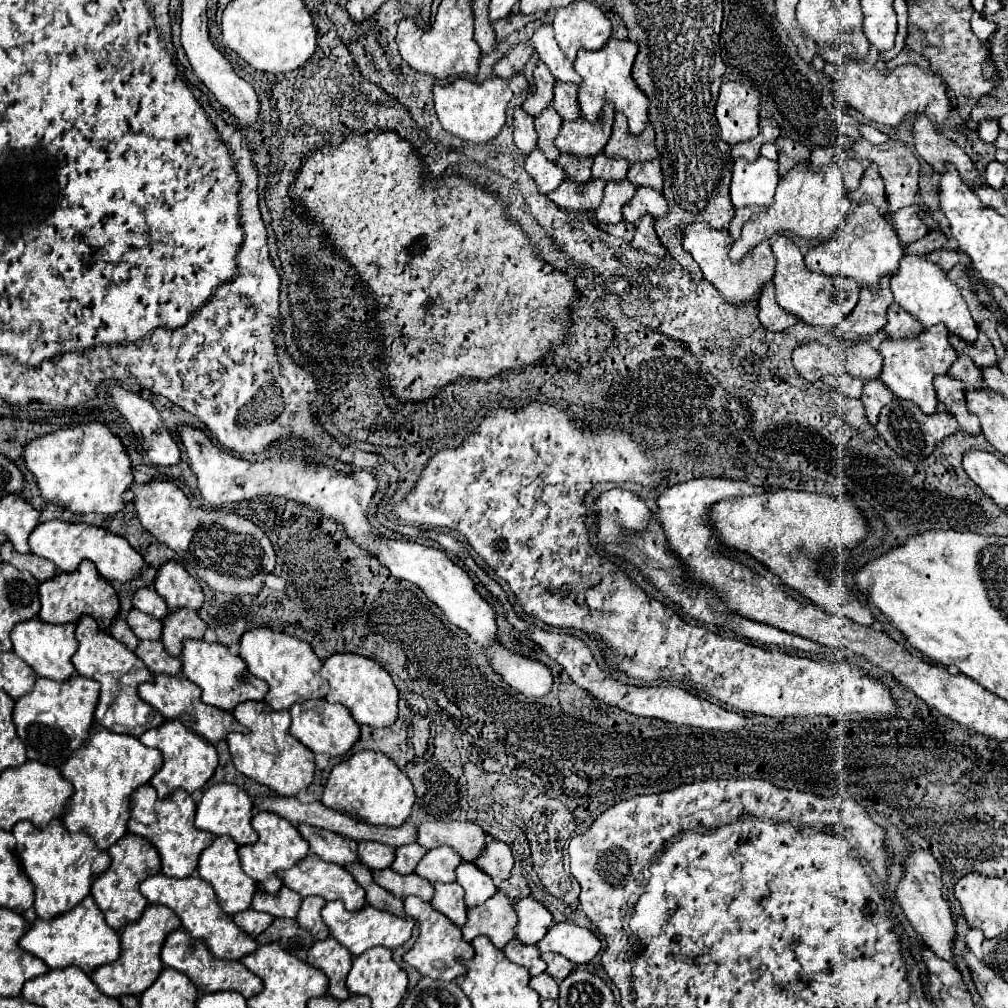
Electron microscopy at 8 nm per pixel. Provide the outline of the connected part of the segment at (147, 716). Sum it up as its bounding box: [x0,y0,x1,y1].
[72,616,164,736]

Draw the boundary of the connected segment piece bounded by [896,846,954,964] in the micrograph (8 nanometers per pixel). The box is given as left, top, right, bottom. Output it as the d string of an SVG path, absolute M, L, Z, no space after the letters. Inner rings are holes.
M910 846L908 850L908 856L906 856L906 862L904 862L904 876L896 888L896 898L898 898L898 904L902 906L904 914L908 916L910 924L914 926L914 930L922 936L924 944L928 944L938 956L950 960L954 964L954 958L952 958L952 950L950 950L950 944L954 940L954 920L952 920L952 914L948 910L948 904L946 900L942 898L942 870L940 870L940 864L938 860L922 850L922 848L914 848Z

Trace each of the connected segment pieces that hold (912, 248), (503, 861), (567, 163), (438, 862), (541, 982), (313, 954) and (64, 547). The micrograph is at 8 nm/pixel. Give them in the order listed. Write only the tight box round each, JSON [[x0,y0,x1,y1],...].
[[904,230,948,256],[474,840,514,884],[556,156,592,184],[416,846,462,882],[530,974,558,998],[308,936,352,1000],[28,520,142,582]]

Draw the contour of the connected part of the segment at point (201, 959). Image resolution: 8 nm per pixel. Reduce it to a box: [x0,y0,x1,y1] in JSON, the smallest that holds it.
[162,928,262,998]

